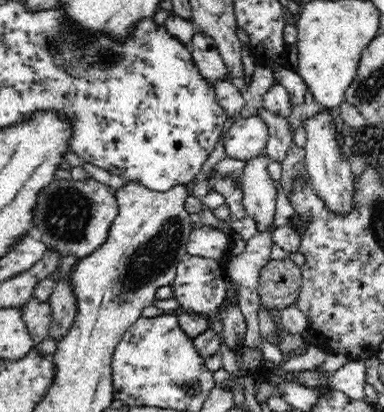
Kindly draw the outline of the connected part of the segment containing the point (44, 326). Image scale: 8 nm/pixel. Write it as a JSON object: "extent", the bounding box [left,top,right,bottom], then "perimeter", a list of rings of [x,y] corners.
{"extent":[22,296,53,345],"perimeter":[[[33,296],[23,304],[22,317],[35,345],[50,337],[53,317],[48,302],[40,302]]]}

